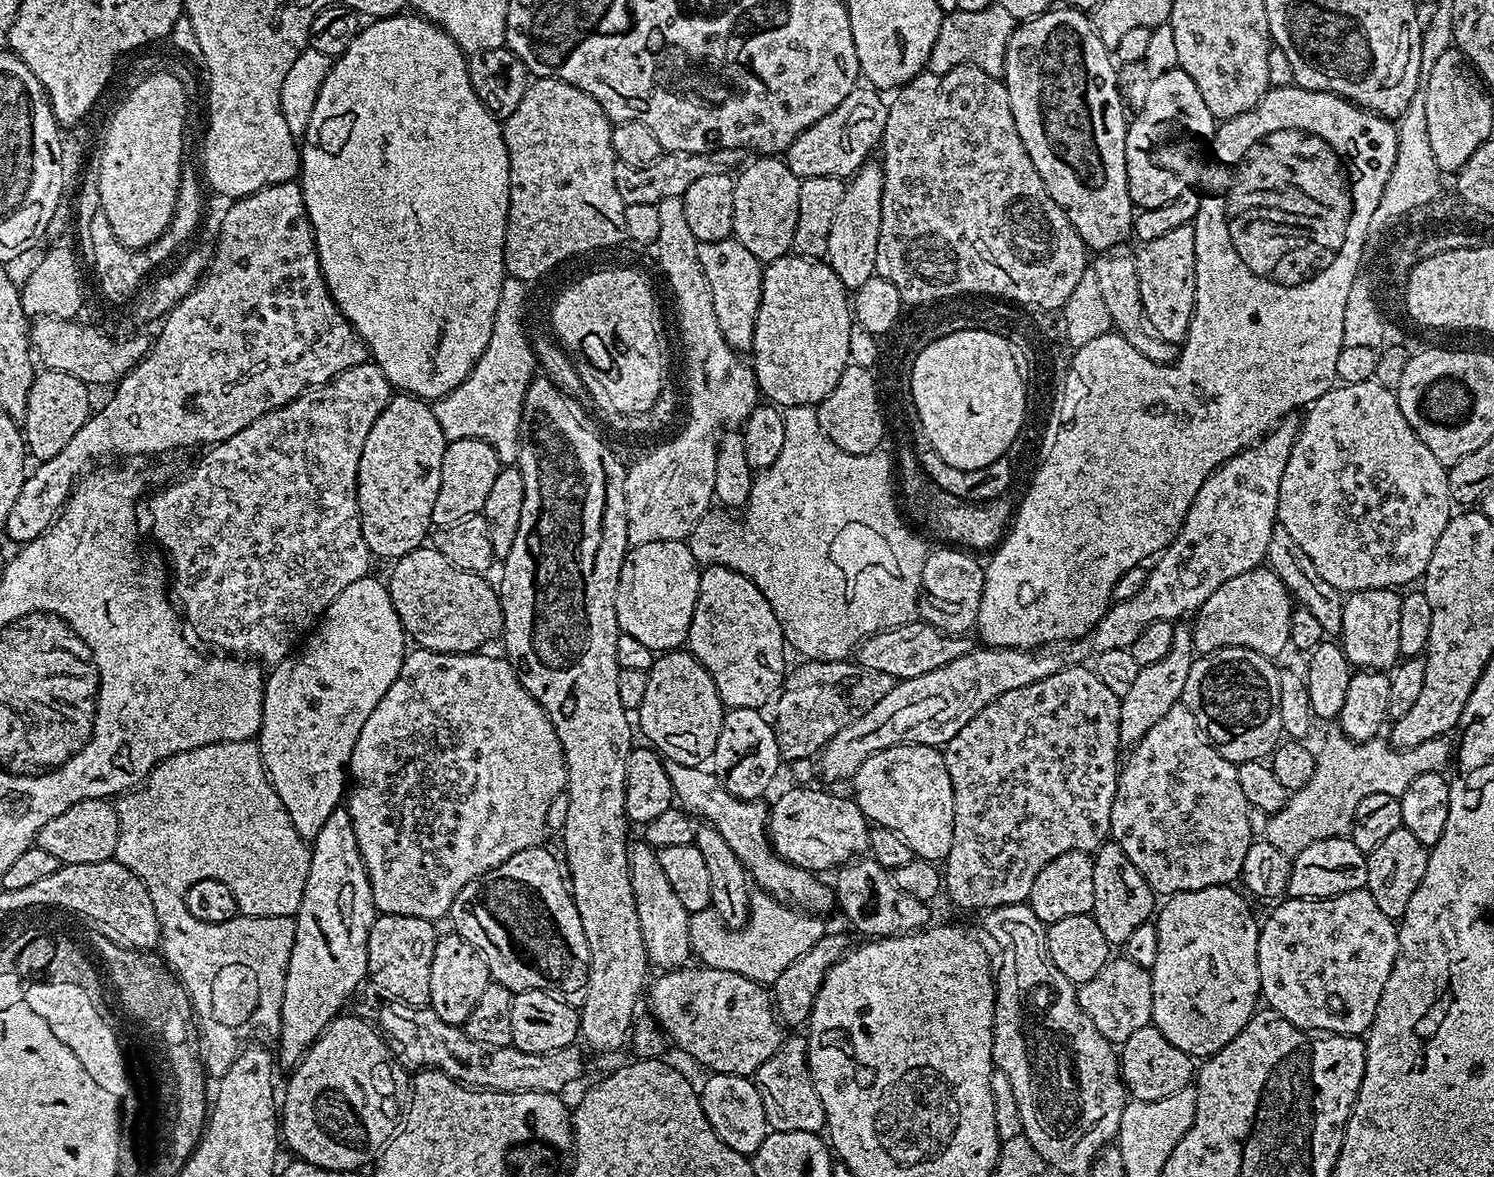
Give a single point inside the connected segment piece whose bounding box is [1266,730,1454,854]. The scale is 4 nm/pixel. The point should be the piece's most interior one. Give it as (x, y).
(1345, 772)

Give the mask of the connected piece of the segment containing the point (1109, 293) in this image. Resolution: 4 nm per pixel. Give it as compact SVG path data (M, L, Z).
M1117 246L1108 249L1107 252L1099 253L1091 261L1090 270L1098 277L1098 291L1102 293L1102 299L1106 301L1106 306L1110 309L1113 329L1119 335L1124 336L1126 342L1130 342L1130 346L1134 346L1134 350L1138 350L1138 354L1150 358L1150 362L1171 364L1178 355L1178 348L1177 345L1166 342L1162 337L1156 335L1145 317L1144 307L1142 306L1142 290L1138 286L1138 266L1136 265L1136 258L1137 253L1135 251L1131 252L1128 246Z

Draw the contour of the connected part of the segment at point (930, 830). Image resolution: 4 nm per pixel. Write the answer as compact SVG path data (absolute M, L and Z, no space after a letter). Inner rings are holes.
M899 744L878 750L856 771L854 785L856 805L873 825L889 828L900 835L921 860L943 862L954 842L954 790L946 770L944 753L931 744Z

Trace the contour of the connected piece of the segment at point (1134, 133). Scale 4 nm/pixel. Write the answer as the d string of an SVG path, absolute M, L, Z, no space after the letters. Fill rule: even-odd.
M1180 67L1154 76L1146 97L1146 106L1131 117L1126 134L1126 178L1133 205L1137 209L1166 206L1182 190L1201 179L1200 151L1215 136L1218 121L1206 110L1198 86Z

